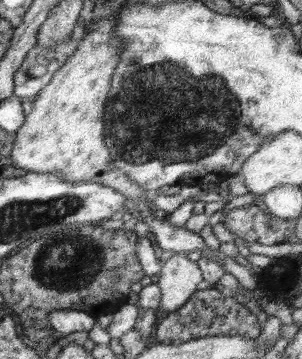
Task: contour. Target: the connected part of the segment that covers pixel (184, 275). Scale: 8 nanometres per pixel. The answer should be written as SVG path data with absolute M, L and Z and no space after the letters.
M175 252L162 262L158 285L162 300L160 308L166 313L181 308L190 296L203 286L202 270L196 261L190 261L185 252Z

